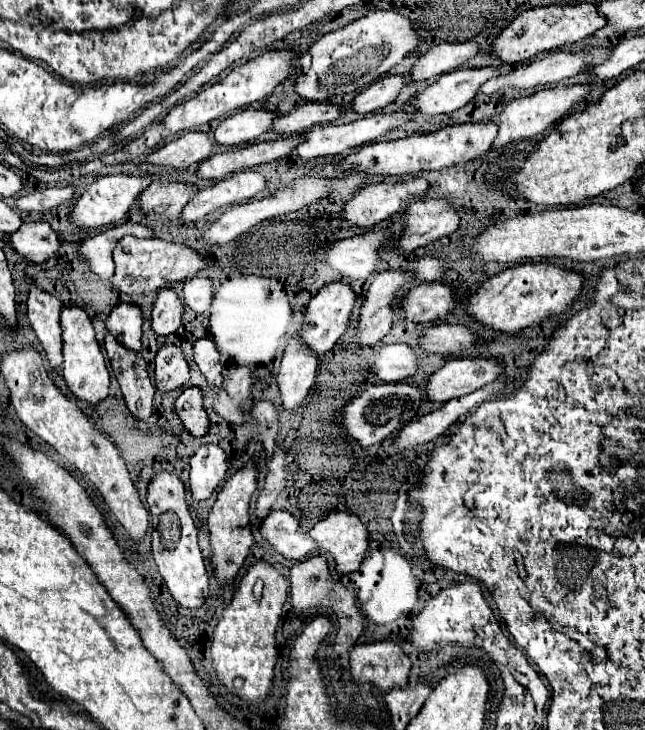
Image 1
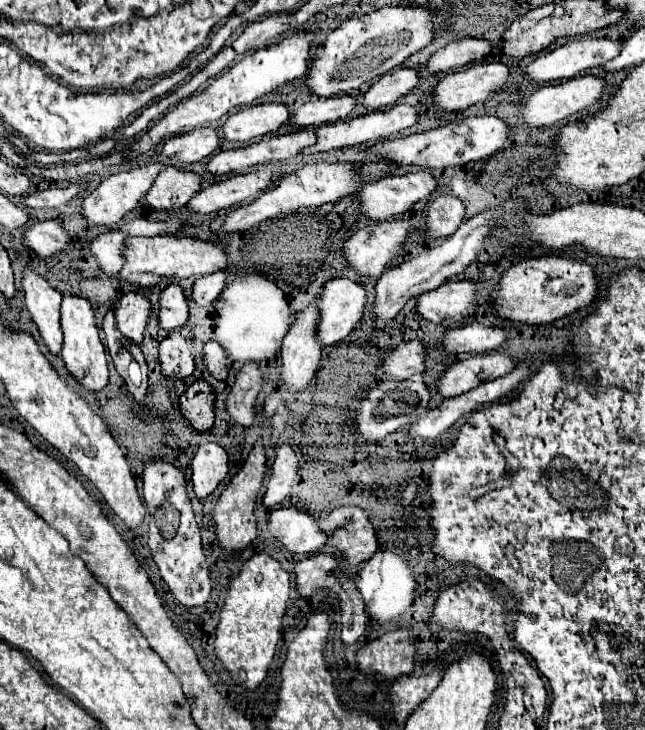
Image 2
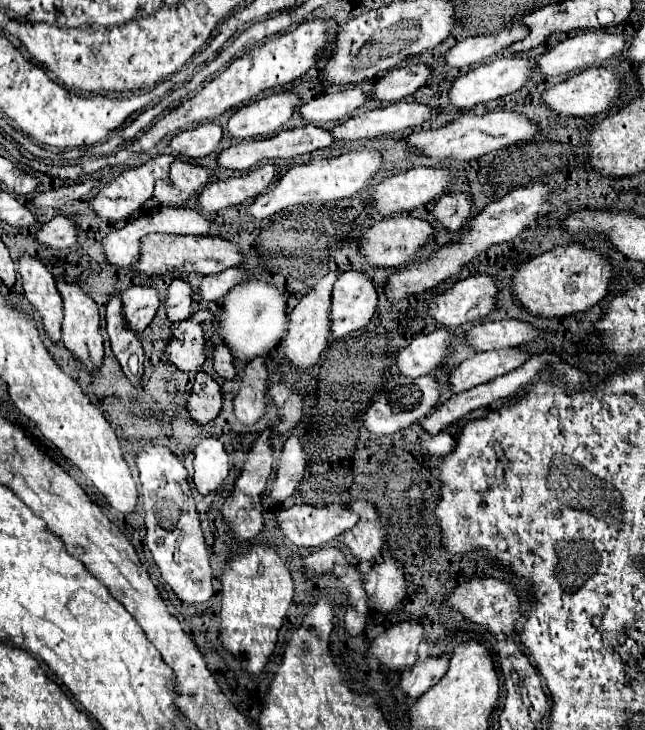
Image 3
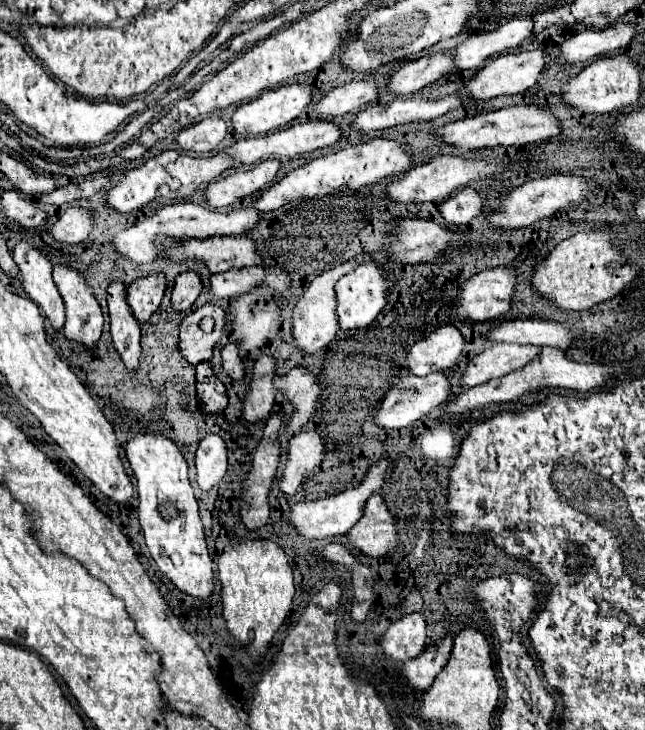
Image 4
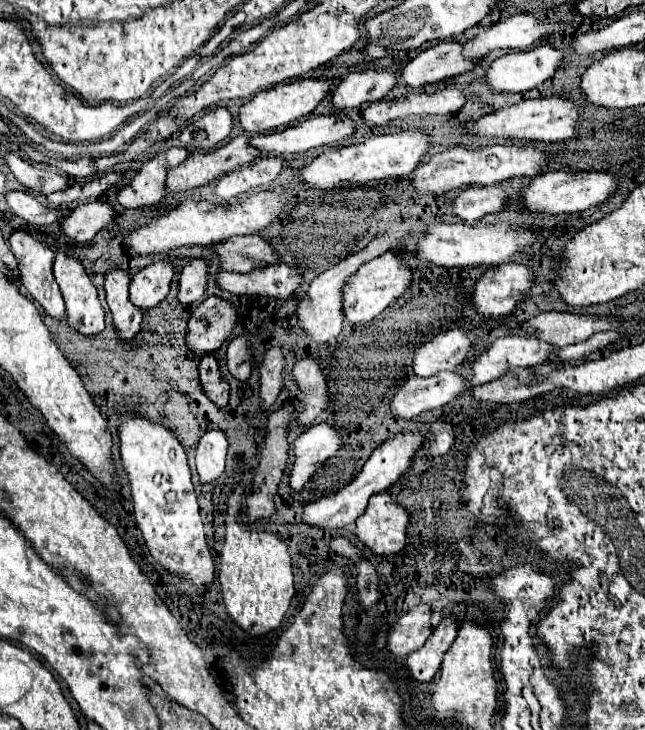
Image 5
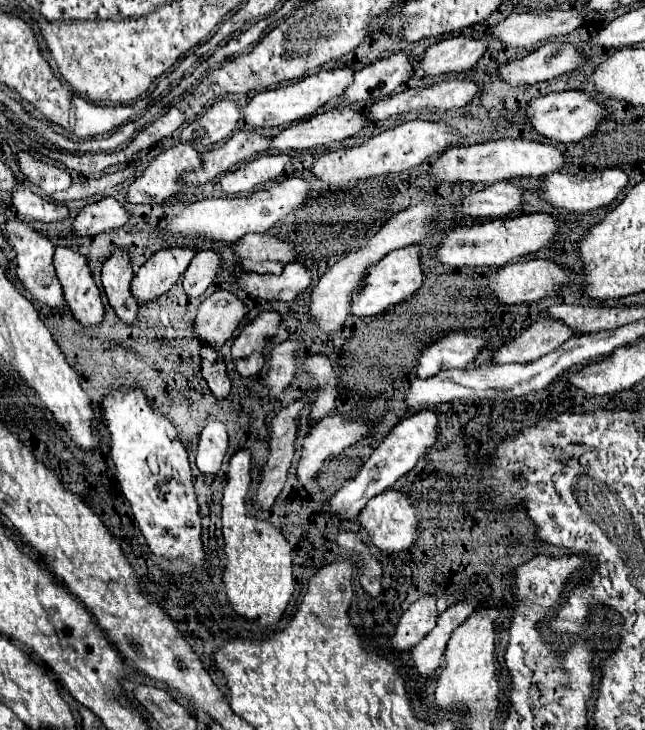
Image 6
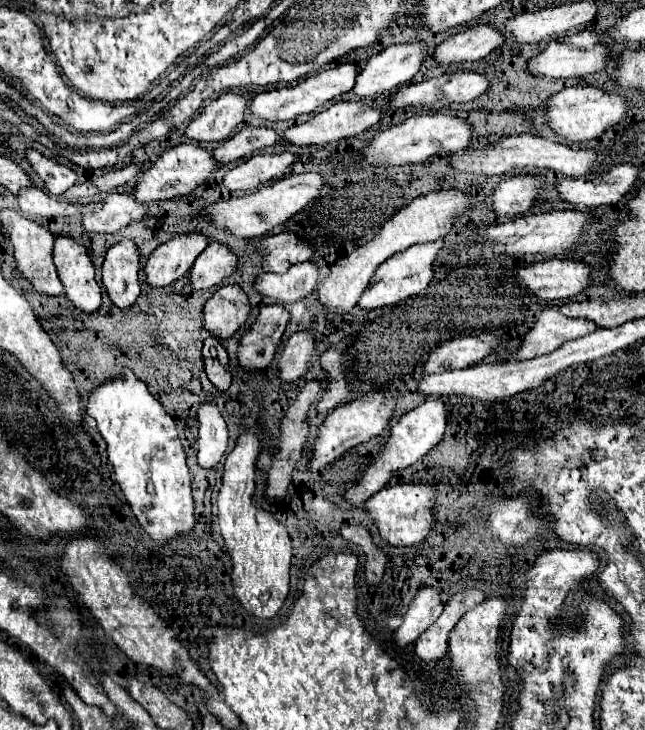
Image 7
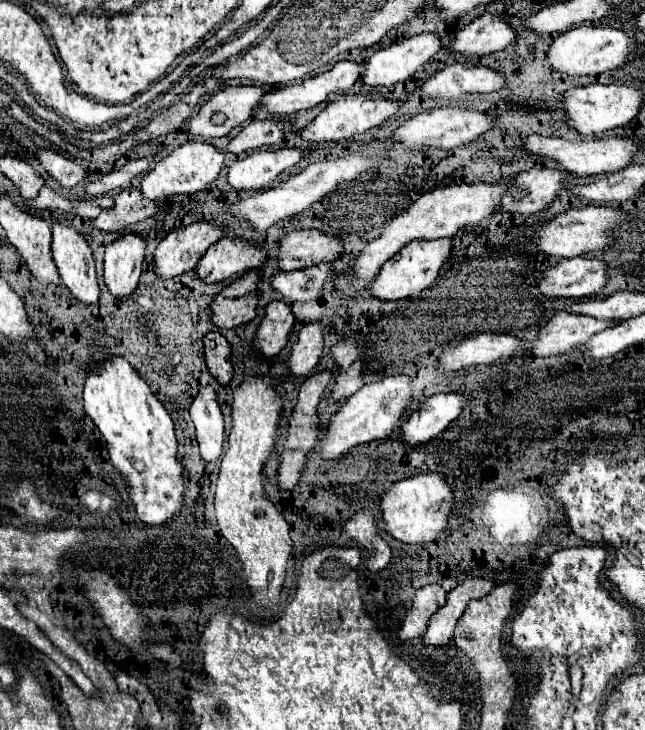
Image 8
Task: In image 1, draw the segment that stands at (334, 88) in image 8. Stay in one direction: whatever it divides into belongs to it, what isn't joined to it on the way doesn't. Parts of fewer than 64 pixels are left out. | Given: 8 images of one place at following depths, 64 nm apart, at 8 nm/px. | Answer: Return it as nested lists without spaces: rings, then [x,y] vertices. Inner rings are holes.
[[[254,108],[236,112],[218,124],[218,128],[214,130],[214,140],[224,146],[240,146],[252,142],[262,132],[272,128],[274,118],[276,118],[274,112]]]

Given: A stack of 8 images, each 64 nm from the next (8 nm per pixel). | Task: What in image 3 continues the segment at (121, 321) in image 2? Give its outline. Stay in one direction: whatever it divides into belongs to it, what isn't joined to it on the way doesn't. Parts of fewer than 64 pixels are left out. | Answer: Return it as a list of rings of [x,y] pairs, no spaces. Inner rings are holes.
[[[132,286],[122,296],[122,314],[128,330],[140,334],[158,310],[158,292],[152,286]]]

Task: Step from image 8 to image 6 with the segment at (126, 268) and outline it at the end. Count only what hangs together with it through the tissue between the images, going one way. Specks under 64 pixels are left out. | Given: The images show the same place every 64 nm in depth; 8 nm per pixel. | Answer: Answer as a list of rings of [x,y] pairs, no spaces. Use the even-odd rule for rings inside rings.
[[[116,250],[102,268],[102,284],[108,296],[108,302],[116,316],[126,322],[134,324],[138,316],[138,302],[130,292],[130,282],[134,278],[132,264],[126,250]]]

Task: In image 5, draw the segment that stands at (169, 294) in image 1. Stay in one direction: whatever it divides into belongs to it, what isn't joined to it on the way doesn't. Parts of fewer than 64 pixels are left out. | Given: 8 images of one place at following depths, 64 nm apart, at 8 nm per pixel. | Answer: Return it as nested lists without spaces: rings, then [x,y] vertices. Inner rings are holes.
[[[196,258],[188,266],[184,266],[178,280],[178,294],[176,294],[178,304],[190,306],[204,296],[206,272],[208,272],[208,264],[202,258]]]

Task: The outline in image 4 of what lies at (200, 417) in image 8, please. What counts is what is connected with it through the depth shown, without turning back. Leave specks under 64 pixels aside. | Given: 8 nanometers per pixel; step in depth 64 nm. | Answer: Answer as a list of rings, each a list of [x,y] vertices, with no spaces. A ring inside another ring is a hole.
[[[208,434],[200,440],[196,450],[196,482],[198,486],[208,492],[212,490],[226,474],[228,456],[226,444],[218,434]]]

